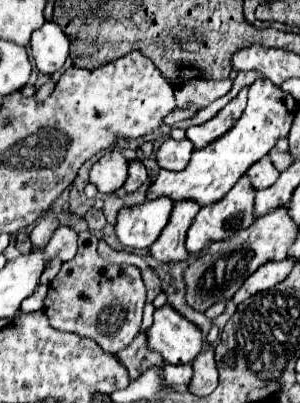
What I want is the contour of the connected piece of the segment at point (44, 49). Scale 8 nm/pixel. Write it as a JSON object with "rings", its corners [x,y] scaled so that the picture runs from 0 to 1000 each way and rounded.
{"rings":[[[150,55],[103,89],[103,134],[137,184],[177,184],[230,139],[230,99],[183,55]]]}

